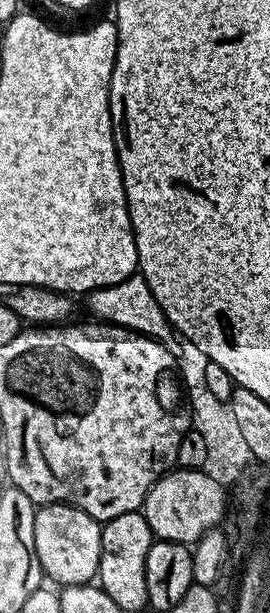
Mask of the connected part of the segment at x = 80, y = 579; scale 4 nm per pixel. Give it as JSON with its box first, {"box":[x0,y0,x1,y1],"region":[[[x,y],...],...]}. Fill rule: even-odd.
{"box":[35,505,102,586],"region":[[[43,505],[35,513],[35,547],[41,572],[46,578],[58,581],[58,586],[87,585],[96,578],[99,567],[99,555],[101,554],[101,526],[102,522],[97,521],[91,515],[87,515],[74,505]]]}

